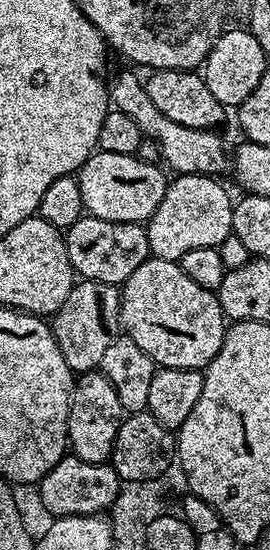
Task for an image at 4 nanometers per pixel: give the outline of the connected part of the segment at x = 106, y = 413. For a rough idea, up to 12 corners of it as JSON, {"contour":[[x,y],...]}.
{"contour":[[82,372],[70,397],[68,446],[105,463],[124,411],[101,372]]}

